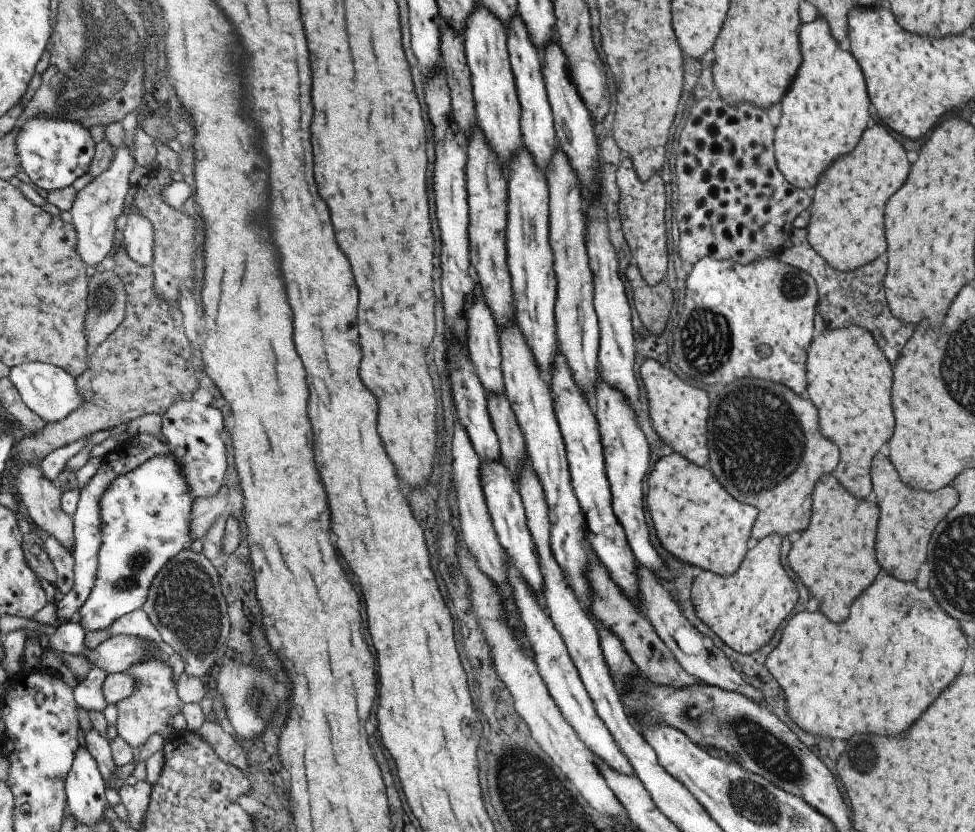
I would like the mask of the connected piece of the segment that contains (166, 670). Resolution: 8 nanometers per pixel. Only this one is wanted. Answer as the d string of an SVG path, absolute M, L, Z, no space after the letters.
M147 657L132 664L126 673L132 676L136 683L131 694L116 702L116 732L132 748L141 748L142 744L151 736L159 734L165 736L175 714L180 713L184 705L175 693L175 684L171 675L171 668L166 663L166 657Z

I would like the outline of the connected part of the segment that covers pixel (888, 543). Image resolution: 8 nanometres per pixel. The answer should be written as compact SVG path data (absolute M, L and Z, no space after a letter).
M877 454L871 460L871 486L879 506L879 524L875 538L875 558L883 570L903 582L913 582L919 566L925 562L926 546L935 524L957 504L957 494L951 486L937 492L915 492L903 486L887 458Z

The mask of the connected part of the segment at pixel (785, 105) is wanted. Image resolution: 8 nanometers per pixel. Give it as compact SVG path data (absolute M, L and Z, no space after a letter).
M826 20L799 28L801 66L780 100L781 116L774 128L774 161L785 180L797 189L814 188L819 174L837 156L849 154L869 122L869 99L863 73L851 53L839 49Z

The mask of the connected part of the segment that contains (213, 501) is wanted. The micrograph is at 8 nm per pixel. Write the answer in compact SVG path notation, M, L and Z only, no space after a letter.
M216 494L215 497L193 499L189 525L191 540L200 539L215 518L219 515L228 516L228 514L229 504L225 497L218 497Z

